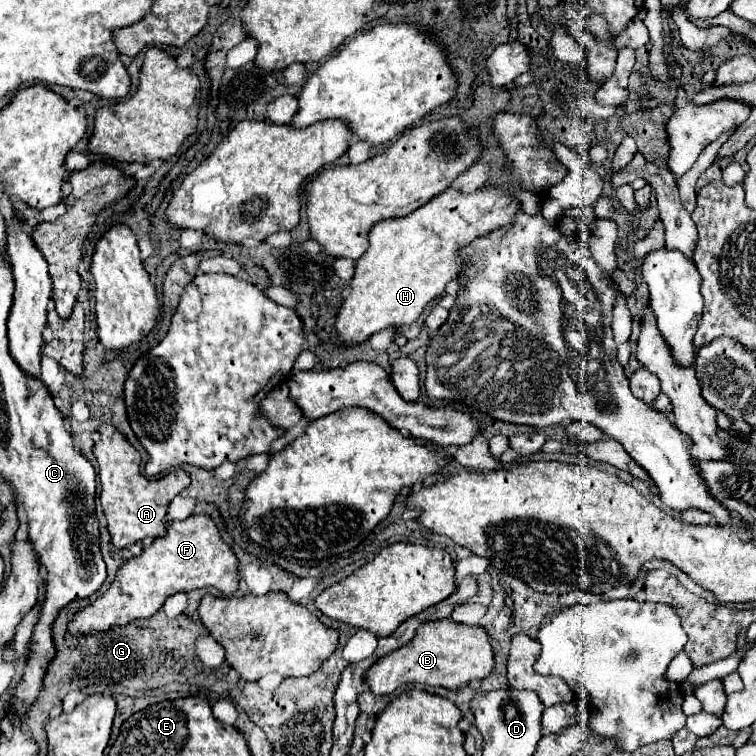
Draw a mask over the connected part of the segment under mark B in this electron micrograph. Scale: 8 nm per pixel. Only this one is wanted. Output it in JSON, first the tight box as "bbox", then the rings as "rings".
{"bbox":[365,619,495,695],"rings":[[[439,619],[421,625],[417,629],[417,637],[397,649],[397,653],[389,653],[365,673],[365,681],[375,695],[389,695],[397,687],[407,683],[427,683],[441,685],[447,689],[467,687],[473,679],[485,679],[493,671],[495,651],[491,645],[491,635],[483,627],[459,625],[451,619]]]}

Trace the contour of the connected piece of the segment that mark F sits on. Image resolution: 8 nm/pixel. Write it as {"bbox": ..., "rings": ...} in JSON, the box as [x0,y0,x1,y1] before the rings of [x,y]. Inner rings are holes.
{"bbox":[71,515,239,633],"rings":[[[193,515],[185,521],[171,521],[167,525],[167,537],[155,539],[143,549],[141,557],[133,557],[121,565],[115,581],[91,607],[79,611],[71,623],[71,633],[107,631],[113,625],[127,625],[141,617],[157,613],[165,599],[179,591],[193,591],[203,587],[215,587],[223,595],[233,595],[239,589],[237,555],[223,543],[221,533],[211,517]]]}

